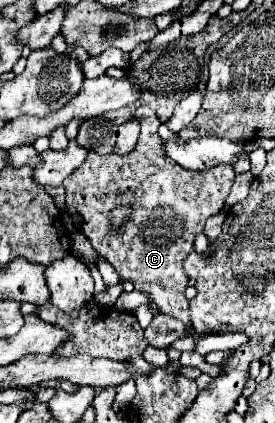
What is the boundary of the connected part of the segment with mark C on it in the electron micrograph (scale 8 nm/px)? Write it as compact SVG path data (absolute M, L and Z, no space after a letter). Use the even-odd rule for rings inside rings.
M139 106L133 118L141 122L137 148L129 156L99 156L89 152L77 172L63 182L66 210L69 214L79 214L75 224L121 278L129 278L135 290L149 294L161 314L169 314L181 320L185 328L191 328L189 302L183 294L189 280L183 270L183 260L193 252L195 236L203 232L205 220L223 208L235 172L229 164L199 172L173 164L161 148L157 134L161 122L155 112L149 106ZM117 206L131 206L133 214L125 226L113 230L111 210Z

